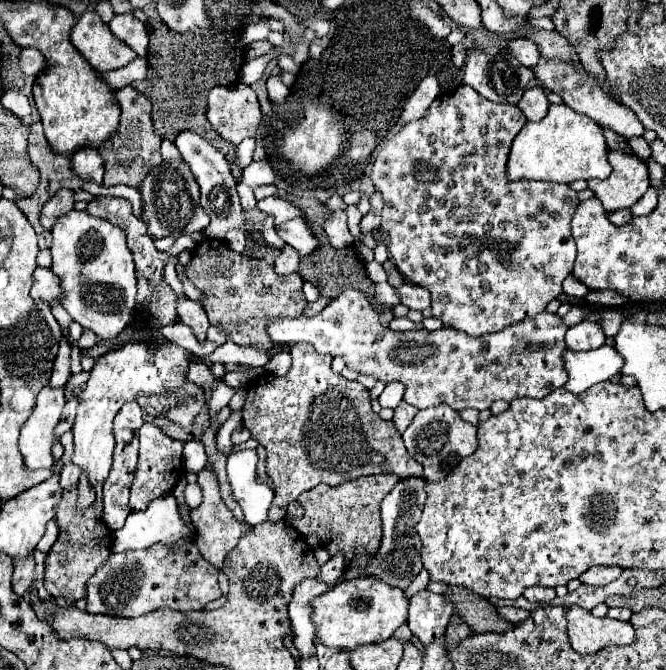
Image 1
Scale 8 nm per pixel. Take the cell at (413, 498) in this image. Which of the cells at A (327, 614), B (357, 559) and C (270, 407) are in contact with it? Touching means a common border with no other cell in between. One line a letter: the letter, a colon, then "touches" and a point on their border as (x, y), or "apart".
A: touches (383, 582)
B: touches (381, 526)
C: touches (411, 475)

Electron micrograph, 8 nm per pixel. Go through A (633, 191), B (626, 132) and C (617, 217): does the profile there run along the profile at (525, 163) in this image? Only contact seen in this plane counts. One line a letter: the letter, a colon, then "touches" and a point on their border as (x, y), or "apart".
A: touches (610, 168)
B: touches (582, 113)
C: apart

